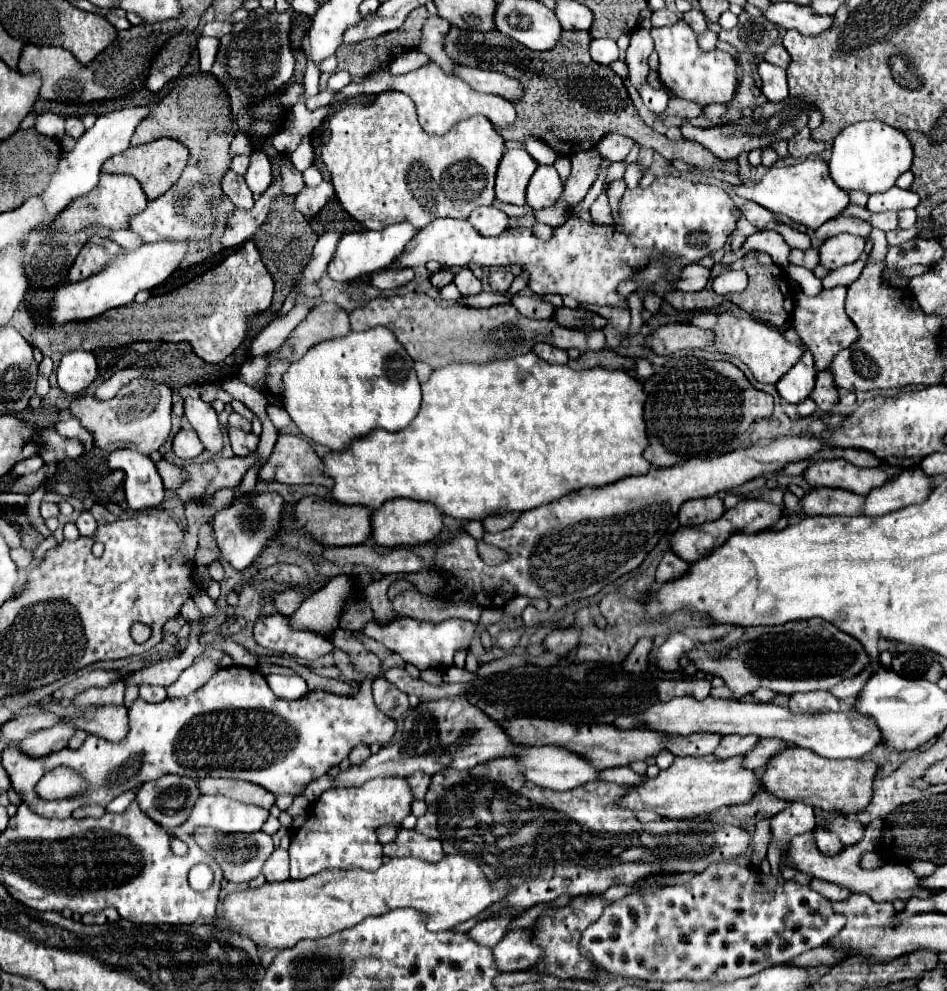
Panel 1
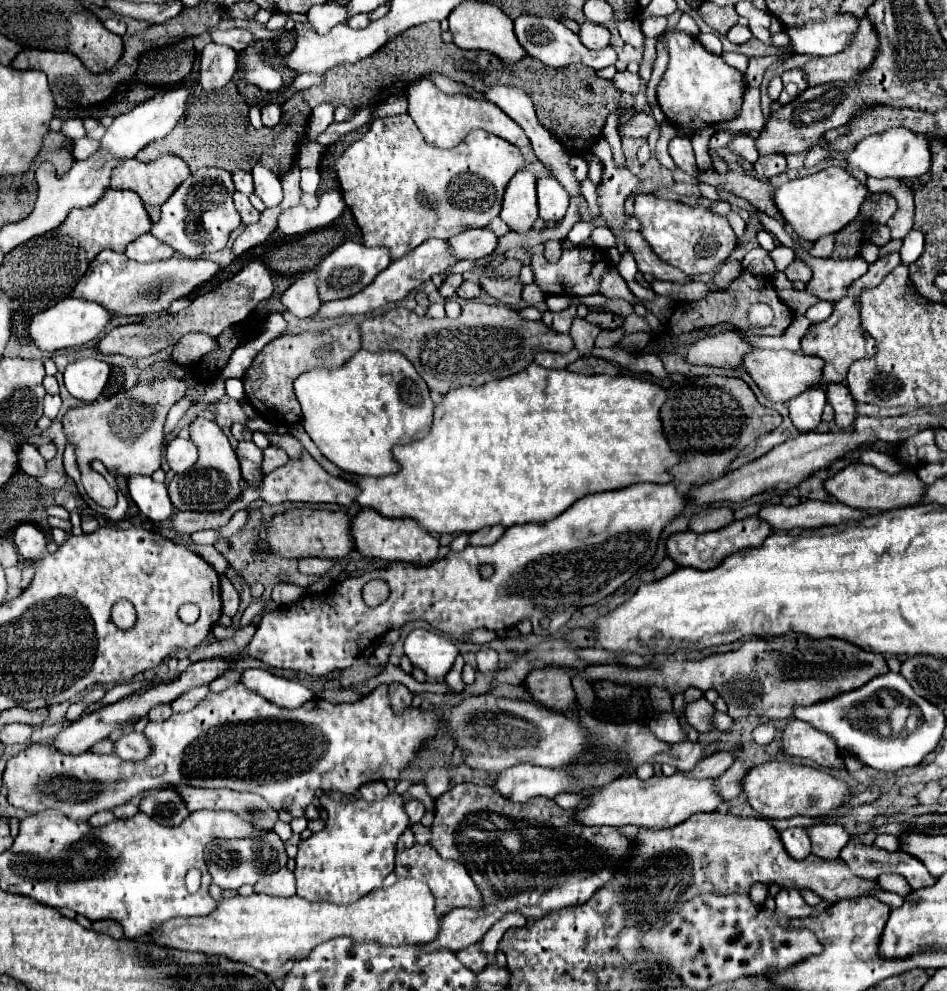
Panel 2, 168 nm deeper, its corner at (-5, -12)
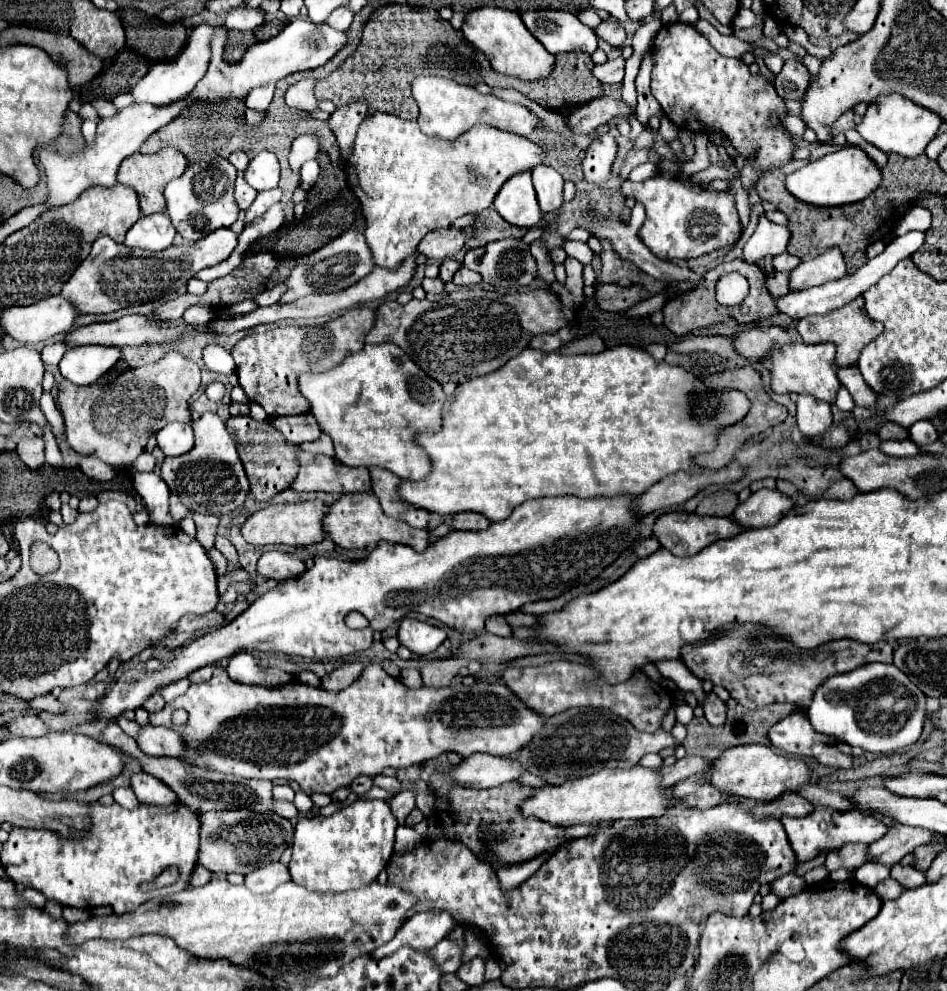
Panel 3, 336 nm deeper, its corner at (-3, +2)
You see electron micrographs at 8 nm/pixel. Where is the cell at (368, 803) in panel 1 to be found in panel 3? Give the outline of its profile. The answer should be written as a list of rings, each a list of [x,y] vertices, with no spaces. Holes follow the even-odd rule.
[[[357,800],[331,816],[301,816],[295,826],[291,880],[307,890],[345,892],[377,880],[393,854],[397,820],[385,800]]]

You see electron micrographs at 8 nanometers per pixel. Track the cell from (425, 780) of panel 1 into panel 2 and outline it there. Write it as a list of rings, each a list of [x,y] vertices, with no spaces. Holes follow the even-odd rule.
[[[411,798],[411,800],[407,800],[405,810],[407,810],[407,816],[409,816],[411,822],[419,822],[421,816],[425,814],[425,804],[423,804],[421,800],[413,800],[413,798]]]

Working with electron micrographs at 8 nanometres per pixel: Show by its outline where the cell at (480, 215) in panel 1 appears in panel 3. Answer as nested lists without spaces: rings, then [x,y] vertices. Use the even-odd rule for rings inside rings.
[[[439,228],[423,236],[423,240],[417,246],[417,252],[433,260],[445,260],[453,258],[459,250],[463,250],[465,242],[467,234],[463,234],[459,228]]]

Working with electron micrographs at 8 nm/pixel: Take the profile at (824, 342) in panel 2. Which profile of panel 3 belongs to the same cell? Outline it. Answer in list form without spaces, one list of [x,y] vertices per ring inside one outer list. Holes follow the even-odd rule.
[[[855,298],[853,302],[845,304],[839,310],[833,310],[829,314],[823,314],[823,316],[807,316],[807,318],[797,320],[797,332],[801,334],[801,340],[805,344],[833,342],[837,346],[837,358],[835,358],[835,362],[837,362],[839,368],[843,368],[843,366],[853,366],[859,360],[861,350],[883,332],[883,324],[881,322],[875,322],[875,320],[871,320],[867,316],[863,298]]]

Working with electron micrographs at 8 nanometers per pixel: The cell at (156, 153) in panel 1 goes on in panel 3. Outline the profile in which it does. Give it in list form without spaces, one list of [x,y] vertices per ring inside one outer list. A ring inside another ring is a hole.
[[[163,148],[157,154],[133,154],[125,158],[125,162],[121,164],[117,172],[117,182],[131,186],[137,192],[141,214],[155,214],[163,212],[167,206],[163,198],[163,188],[167,186],[169,180],[179,178],[185,172],[185,168],[187,168],[187,158],[175,148]]]

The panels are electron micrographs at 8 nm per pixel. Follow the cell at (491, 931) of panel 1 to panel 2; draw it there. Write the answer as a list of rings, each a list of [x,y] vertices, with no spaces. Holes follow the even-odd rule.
[[[473,944],[473,946],[457,952],[457,958],[473,972],[481,972],[481,968],[487,966],[487,954],[481,950],[479,944]]]

